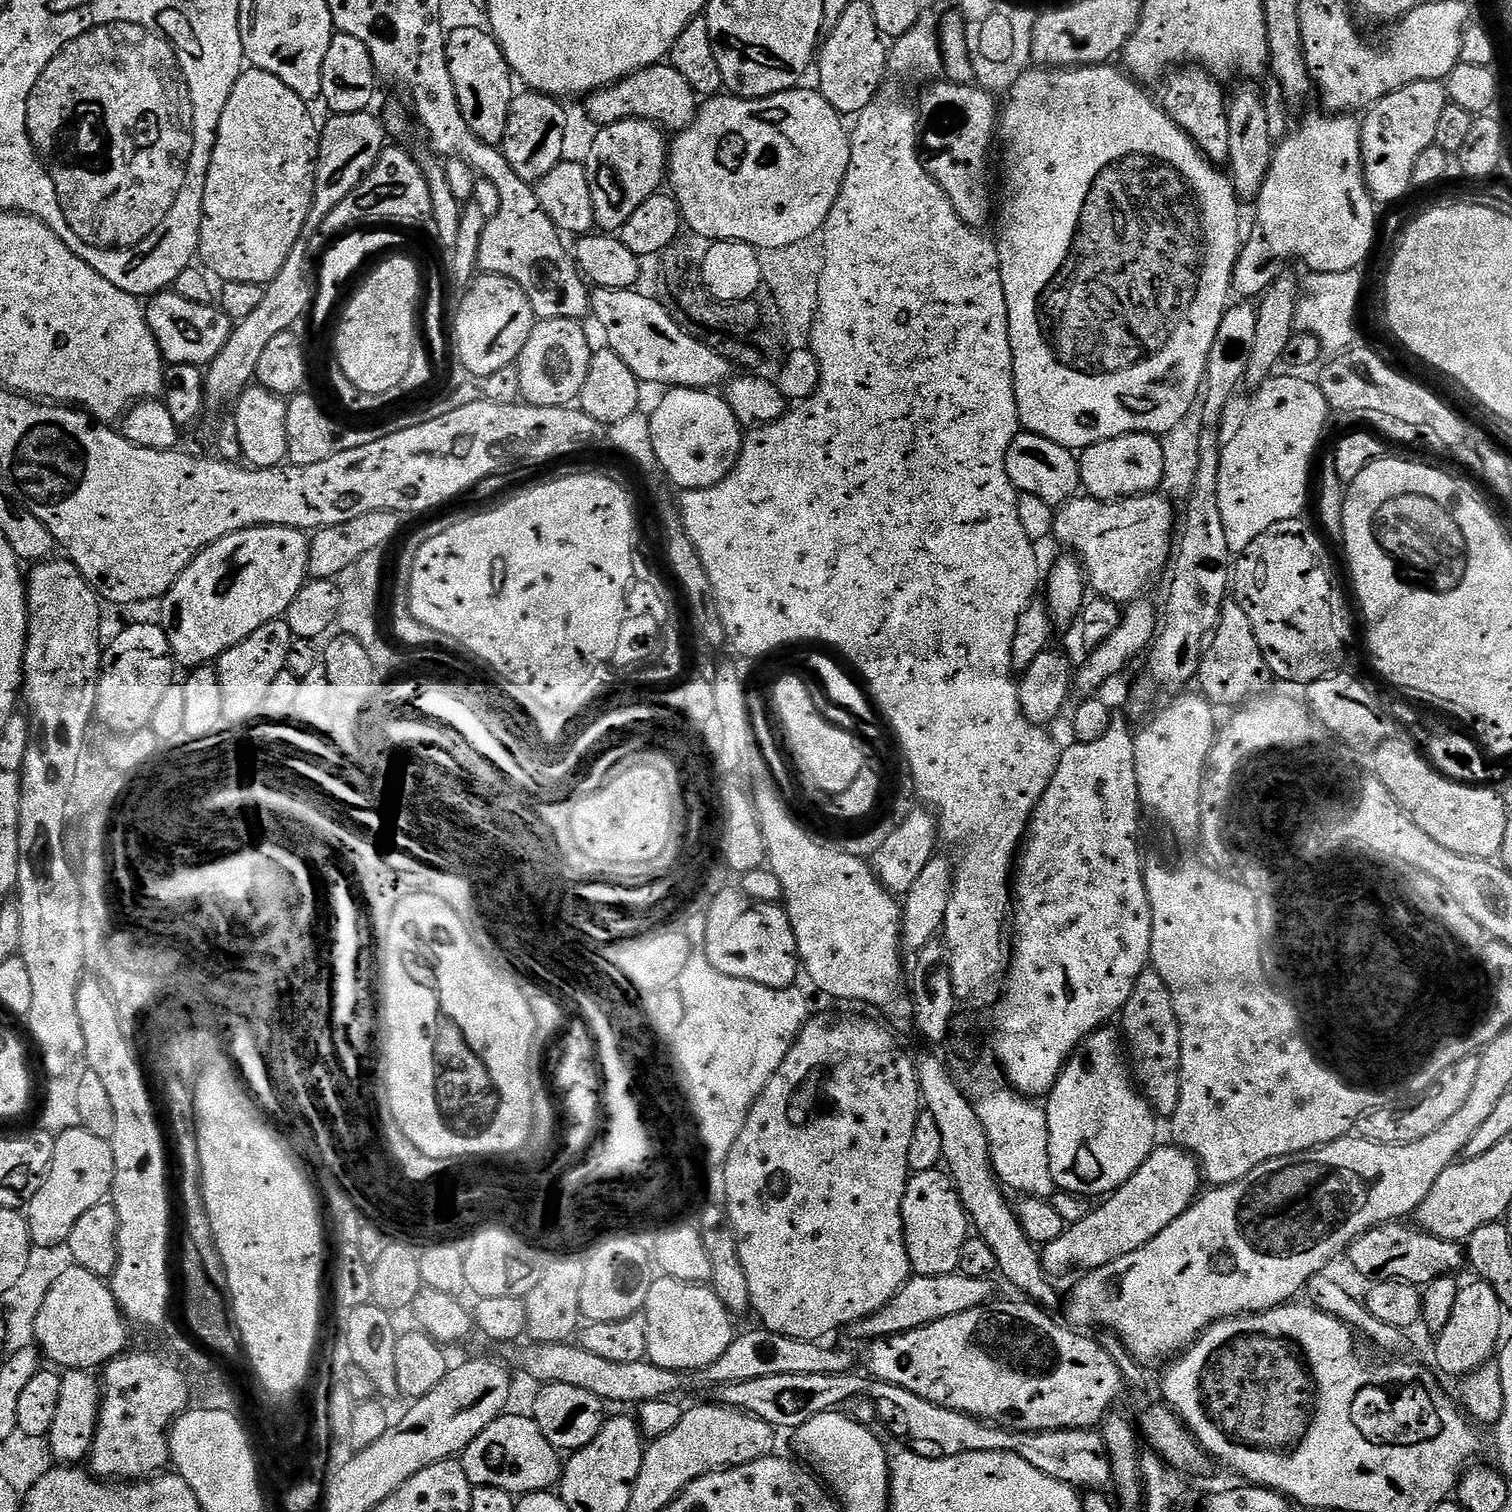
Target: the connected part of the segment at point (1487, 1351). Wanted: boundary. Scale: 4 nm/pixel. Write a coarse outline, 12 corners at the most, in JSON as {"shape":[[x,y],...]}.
{"shape":[[1488,1283],[1457,1294],[1435,1367],[1462,1378],[1489,1363],[1506,1312]]}

